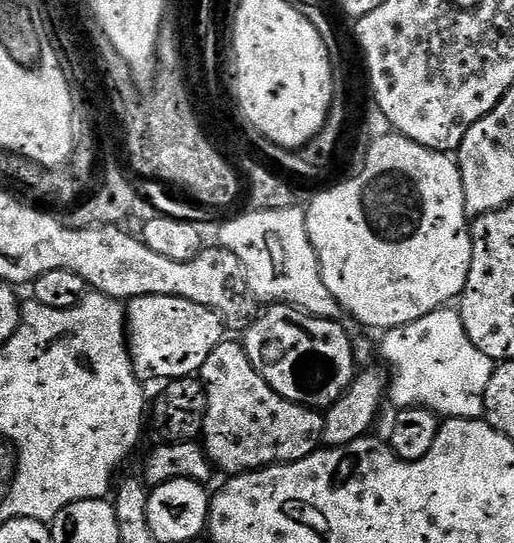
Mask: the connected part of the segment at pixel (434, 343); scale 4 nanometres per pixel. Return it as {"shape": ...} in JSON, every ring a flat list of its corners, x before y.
{"shape":[[460,310,432,311,427,313,427,317,419,317,419,321,391,328,384,332,383,338,385,340,379,343,379,351,385,354,393,370,393,379,391,375,387,383,387,395,391,403,393,399,394,408,425,407,445,419,480,419,484,416,487,381,491,381,495,363,487,357,487,353,479,353,479,349,471,345,471,337,467,337,467,329,463,329]]}

